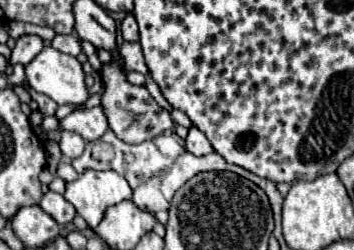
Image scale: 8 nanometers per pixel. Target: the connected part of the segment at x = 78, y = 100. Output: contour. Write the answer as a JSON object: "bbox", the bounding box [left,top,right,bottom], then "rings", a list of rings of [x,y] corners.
{"bbox":[25,45,89,105],"rings":[[[51,45],[43,47],[43,51],[29,65],[25,65],[25,75],[29,85],[37,93],[51,97],[57,105],[85,105],[89,99],[89,89],[85,87],[85,71],[79,59],[73,55],[61,53]]]}

